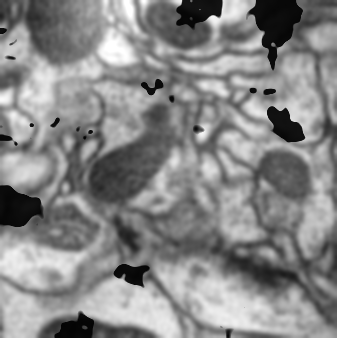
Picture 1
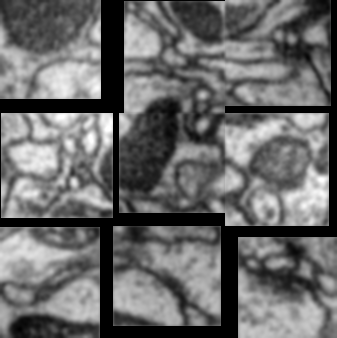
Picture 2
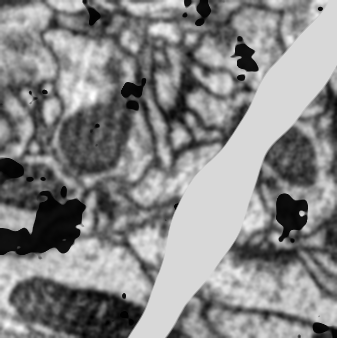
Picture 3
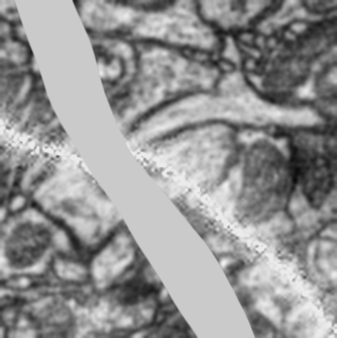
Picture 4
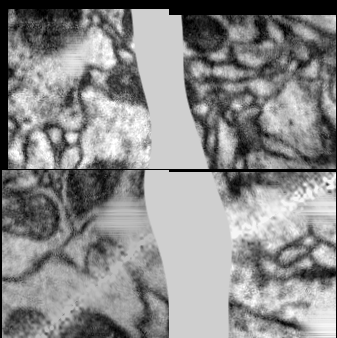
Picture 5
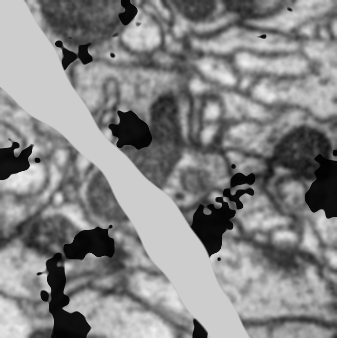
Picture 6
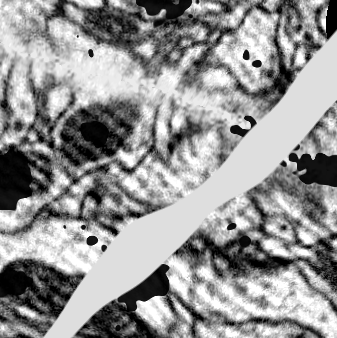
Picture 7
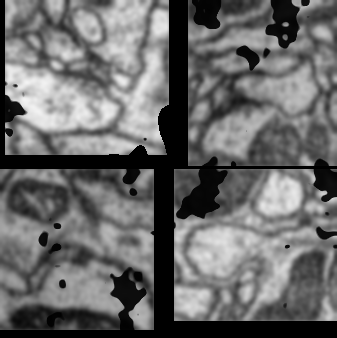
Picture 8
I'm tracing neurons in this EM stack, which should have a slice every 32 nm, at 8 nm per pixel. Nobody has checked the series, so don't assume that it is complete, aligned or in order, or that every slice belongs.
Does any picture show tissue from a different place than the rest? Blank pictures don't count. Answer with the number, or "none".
4

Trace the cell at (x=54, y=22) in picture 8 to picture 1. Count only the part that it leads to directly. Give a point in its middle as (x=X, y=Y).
(x=235, y=171)

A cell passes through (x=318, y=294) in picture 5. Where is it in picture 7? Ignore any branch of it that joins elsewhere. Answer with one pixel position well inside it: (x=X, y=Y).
(x=273, y=289)

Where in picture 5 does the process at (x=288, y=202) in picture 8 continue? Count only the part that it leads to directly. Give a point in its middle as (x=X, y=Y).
(x=98, y=49)

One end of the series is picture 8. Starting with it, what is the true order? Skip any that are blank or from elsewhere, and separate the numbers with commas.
8, 2, 6, 1, 3, 7, 5

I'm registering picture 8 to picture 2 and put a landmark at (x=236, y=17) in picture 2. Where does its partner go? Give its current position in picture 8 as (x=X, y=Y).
(x=242, y=4)

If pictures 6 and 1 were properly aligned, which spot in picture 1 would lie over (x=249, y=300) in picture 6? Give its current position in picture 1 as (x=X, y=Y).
(x=214, y=309)

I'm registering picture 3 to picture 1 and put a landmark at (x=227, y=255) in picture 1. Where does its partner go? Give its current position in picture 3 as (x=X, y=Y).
(x=242, y=245)

